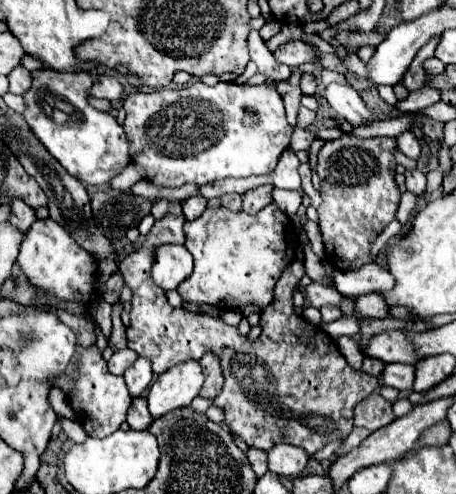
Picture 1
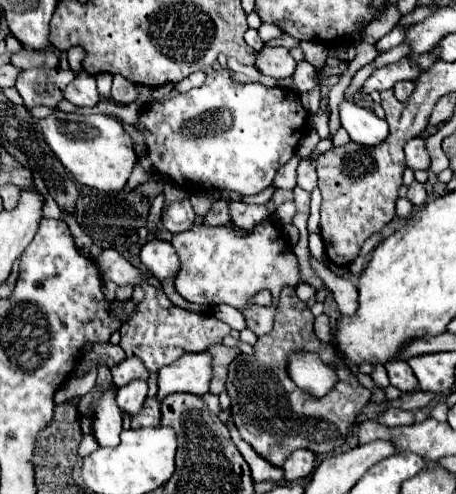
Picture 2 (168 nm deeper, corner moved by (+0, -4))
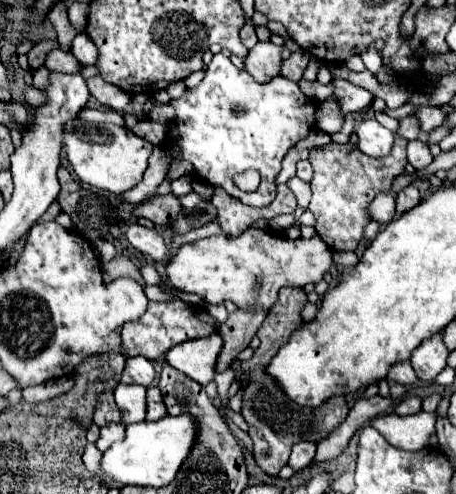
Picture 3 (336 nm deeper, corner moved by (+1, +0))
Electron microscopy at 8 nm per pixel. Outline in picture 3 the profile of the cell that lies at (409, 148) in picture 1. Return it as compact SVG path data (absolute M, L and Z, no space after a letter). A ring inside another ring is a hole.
M419 139L409 141L407 155L409 155L409 163L411 163L417 171L425 169L425 167L431 165L431 161L433 161L433 155L431 155L431 151L429 151L429 145L423 143L423 141L419 141Z

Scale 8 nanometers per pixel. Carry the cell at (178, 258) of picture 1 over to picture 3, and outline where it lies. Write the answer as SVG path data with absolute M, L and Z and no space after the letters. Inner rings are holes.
M131 223L127 229L127 239L135 251L149 255L157 263L161 263L161 259L165 257L167 247L155 229L145 229L139 223Z

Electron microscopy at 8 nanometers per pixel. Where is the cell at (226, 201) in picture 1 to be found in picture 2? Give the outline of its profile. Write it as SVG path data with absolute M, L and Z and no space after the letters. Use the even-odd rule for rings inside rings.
M224 199L216 201L216 203L210 207L210 211L206 213L204 223L208 223L208 225L226 225L226 223L230 223L228 205L230 205L230 203L224 201Z

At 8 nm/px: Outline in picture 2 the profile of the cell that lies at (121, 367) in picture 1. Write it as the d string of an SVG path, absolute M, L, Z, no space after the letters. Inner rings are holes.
M128 357L124 361L120 361L116 367L112 367L112 379L118 387L134 381L134 379L148 379L148 371L144 367L144 363L136 357Z

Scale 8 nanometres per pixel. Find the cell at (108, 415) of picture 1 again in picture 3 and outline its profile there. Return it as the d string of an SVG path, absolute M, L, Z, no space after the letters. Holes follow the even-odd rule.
M111 423L107 427L101 427L101 437L95 443L99 451L107 451L107 447L111 447L111 443L121 441L125 435L125 425L123 423Z

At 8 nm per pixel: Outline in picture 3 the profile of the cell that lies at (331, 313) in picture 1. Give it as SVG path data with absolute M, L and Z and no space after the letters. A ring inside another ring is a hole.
M291 177L291 179L287 181L287 187L295 193L297 203L299 203L301 207L307 207L307 205L309 205L311 189L309 189L309 185L307 185L307 183L303 183L303 181L301 181L301 179L297 179L297 177Z

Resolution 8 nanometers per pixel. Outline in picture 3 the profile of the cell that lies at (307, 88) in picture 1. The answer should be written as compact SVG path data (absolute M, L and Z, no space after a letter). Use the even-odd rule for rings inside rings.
M299 49L299 51L291 53L291 57L283 61L281 75L283 75L283 77L287 77L287 79L291 79L291 81L301 81L303 71L305 71L305 67L307 67L309 59L311 59L311 55L309 55L307 51L303 51L303 49Z

